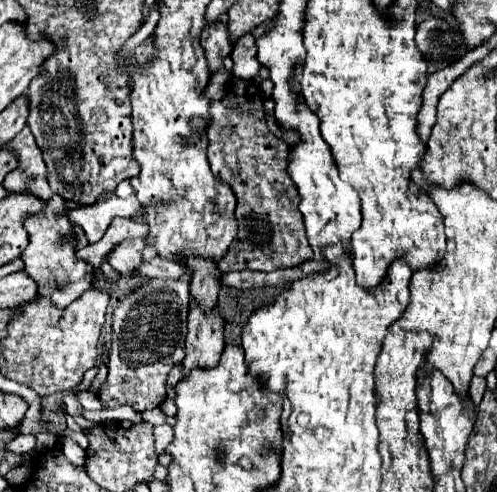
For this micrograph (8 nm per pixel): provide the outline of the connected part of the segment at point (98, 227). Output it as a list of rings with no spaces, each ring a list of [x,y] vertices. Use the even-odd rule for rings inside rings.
[[[109,196],[107,200],[99,200],[91,206],[79,206],[73,210],[65,210],[63,214],[77,226],[83,228],[87,240],[93,244],[97,240],[101,240],[101,236],[105,234],[107,226],[111,224],[111,220],[115,216],[121,218],[133,218],[143,210],[141,202],[135,196],[129,198],[119,198],[119,196]]]

